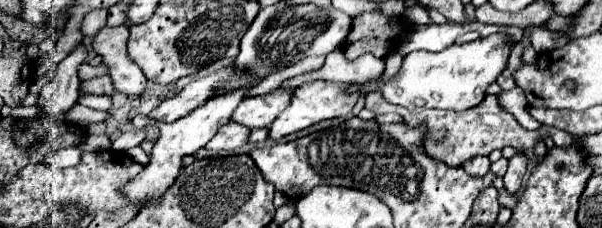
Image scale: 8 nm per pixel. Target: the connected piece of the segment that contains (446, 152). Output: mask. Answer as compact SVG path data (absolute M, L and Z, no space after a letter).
M488 94L478 106L464 110L464 112L454 112L454 110L430 110L430 112L420 112L420 114L402 112L402 118L404 118L406 126L414 126L414 128L424 126L426 128L422 150L428 156L432 156L434 160L440 160L448 166L460 166L462 162L466 162L478 154L488 156L492 150L502 150L504 146L514 146L520 152L526 152L526 150L534 148L534 144L538 140L544 140L546 136L550 136L556 146L576 144L576 140L578 140L578 136L570 136L568 132L562 132L554 126L546 126L546 128L542 126L540 130L534 130L534 132L524 130L516 122L516 118L500 106L498 96L494 96L494 94Z

